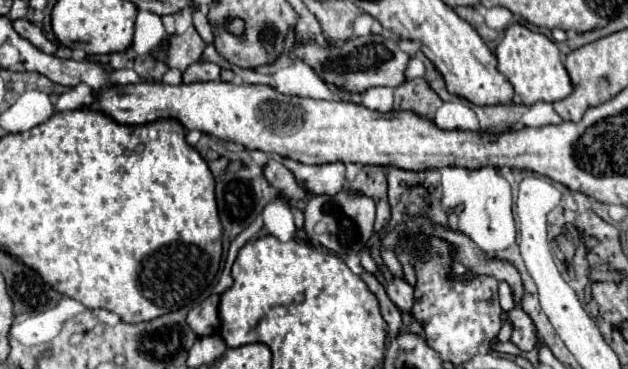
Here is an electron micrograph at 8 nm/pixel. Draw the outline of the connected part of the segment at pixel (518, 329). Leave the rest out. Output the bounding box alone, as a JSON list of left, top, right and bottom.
[507,307,537,352]

